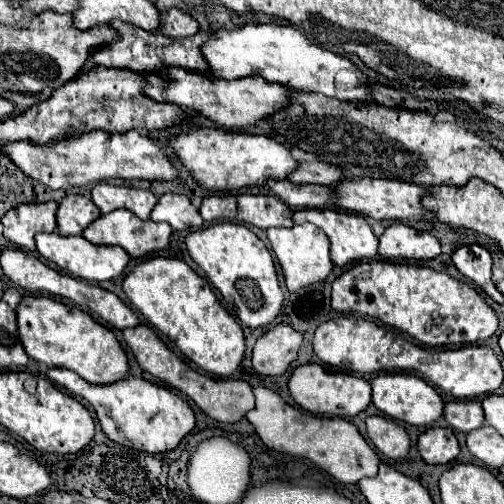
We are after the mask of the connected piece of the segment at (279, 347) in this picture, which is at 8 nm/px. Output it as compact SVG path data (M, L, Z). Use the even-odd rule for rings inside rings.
M278 324L258 338L252 364L262 376L282 376L288 366L296 360L302 344L302 334L288 324Z

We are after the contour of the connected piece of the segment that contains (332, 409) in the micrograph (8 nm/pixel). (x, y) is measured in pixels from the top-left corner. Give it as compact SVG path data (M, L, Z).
M320 364L298 366L288 380L288 390L298 406L302 406L312 414L322 414L322 416L350 418L366 410L370 404L370 384L364 378L342 372L324 372Z

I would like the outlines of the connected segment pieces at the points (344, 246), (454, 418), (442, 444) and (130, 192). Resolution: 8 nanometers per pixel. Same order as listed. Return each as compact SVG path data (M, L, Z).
M330 208L330 210L296 210L292 220L294 220L294 224L312 222L314 226L318 226L320 230L326 232L326 236L330 238L330 256L332 256L332 262L336 266L348 266L348 264L358 262L358 260L376 258L378 238L372 234L372 230L370 230L368 222L364 220L364 216L348 214L348 212Z
M448 402L444 408L444 418L454 430L460 430L464 434L484 424L480 402Z
M428 428L418 438L418 450L428 464L448 464L458 458L460 444L450 428Z
M104 182L92 188L92 200L102 210L102 214L108 214L118 208L126 208L140 218L148 218L152 208L158 202L158 198L150 190L114 186L114 184L104 184Z

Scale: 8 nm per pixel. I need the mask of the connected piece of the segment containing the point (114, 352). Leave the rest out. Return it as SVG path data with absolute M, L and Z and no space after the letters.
M24 296L16 314L26 354L48 368L68 368L90 384L114 384L128 376L128 358L114 332L80 308L72 310L48 296Z

